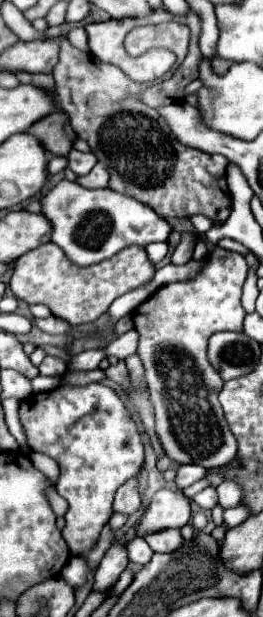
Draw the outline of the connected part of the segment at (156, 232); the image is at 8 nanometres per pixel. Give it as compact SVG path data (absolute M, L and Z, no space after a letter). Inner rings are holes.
M61 180L53 186L43 198L43 214L53 224L51 240L67 254L71 262L77 266L91 266L111 258L127 246L147 246L151 242L165 242L171 224L165 218L159 218L151 206L127 196L119 194L111 188L83 188L77 182Z

